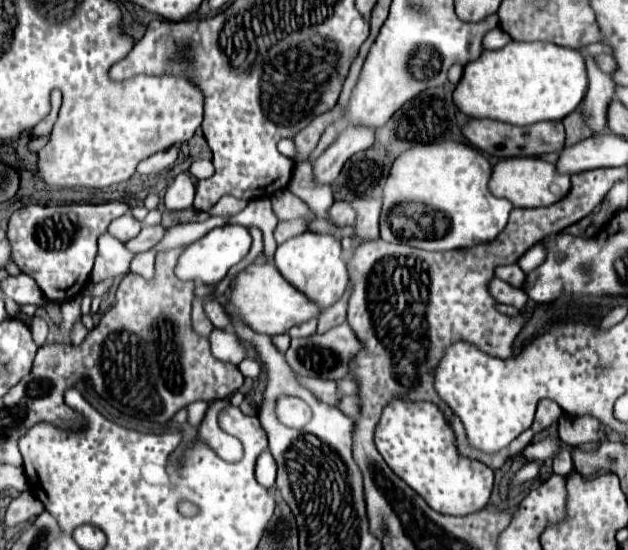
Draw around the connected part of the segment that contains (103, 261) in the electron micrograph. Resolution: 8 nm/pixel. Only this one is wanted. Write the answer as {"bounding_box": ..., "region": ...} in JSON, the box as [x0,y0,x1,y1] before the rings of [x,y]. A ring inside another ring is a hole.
{"bounding_box":[94,233,134,283],"region":[[[104,233],[98,239],[98,255],[94,263],[94,283],[100,283],[108,277],[126,275],[132,259],[134,259],[134,253],[130,249],[126,249],[118,239],[112,239],[112,235]]]}

